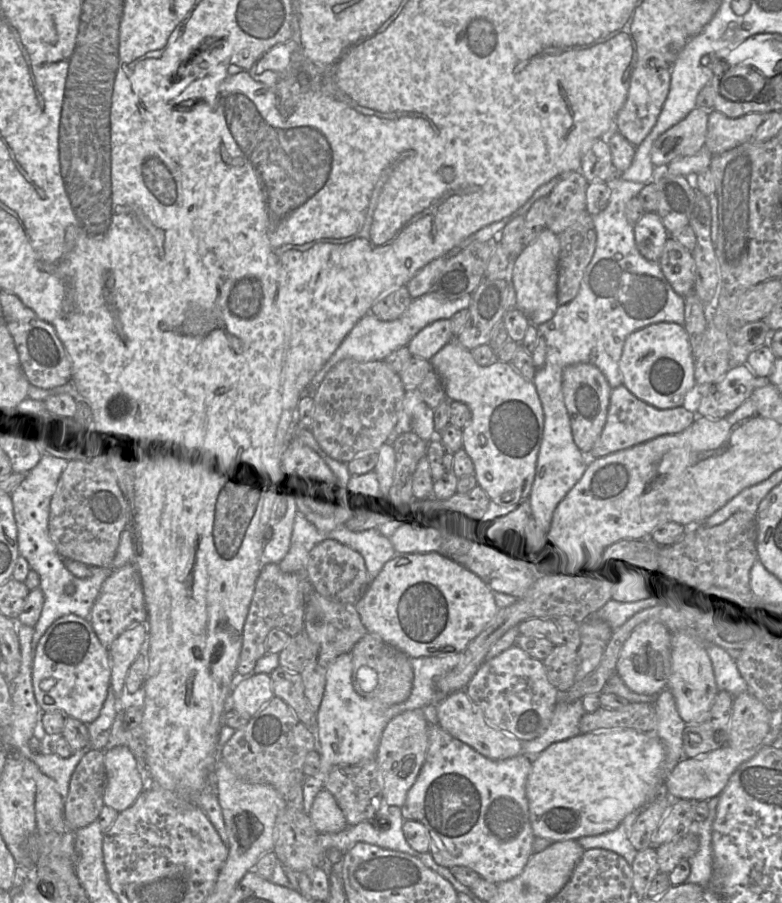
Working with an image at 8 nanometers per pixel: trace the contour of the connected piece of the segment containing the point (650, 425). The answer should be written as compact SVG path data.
M622 384L611 391L606 423L594 447L586 454L587 461L628 449L659 436L680 433L695 420L696 415L685 407L655 408L638 399Z

